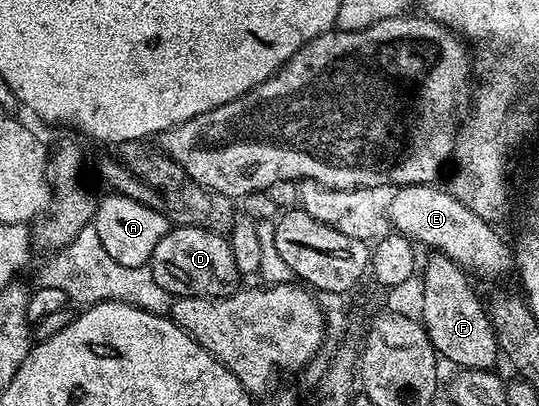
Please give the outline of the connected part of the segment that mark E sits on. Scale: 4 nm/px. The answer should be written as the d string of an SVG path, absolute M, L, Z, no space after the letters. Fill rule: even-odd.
M406 184L395 189L392 201L387 201L386 215L399 235L408 237L417 245L433 244L437 252L443 252L451 258L453 264L459 264L465 270L477 272L480 276L492 280L503 272L513 271L514 252L504 245L497 229L488 224L474 210L462 206L452 197L451 191L440 189L436 184Z

